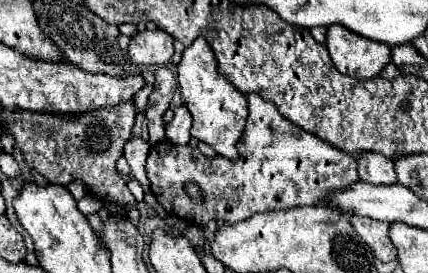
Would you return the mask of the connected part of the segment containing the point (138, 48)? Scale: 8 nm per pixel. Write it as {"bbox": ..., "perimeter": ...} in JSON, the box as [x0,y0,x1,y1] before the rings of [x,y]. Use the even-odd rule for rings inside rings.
{"bbox":[129,30,173,66],"perimeter":[[[145,30],[131,38],[129,58],[141,66],[165,66],[173,56],[173,38],[163,30]]]}

